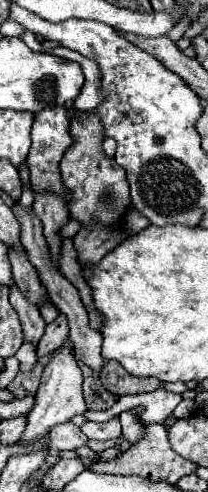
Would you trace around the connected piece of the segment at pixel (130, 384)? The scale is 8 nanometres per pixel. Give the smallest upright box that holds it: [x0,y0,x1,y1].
[101,360,161,396]

